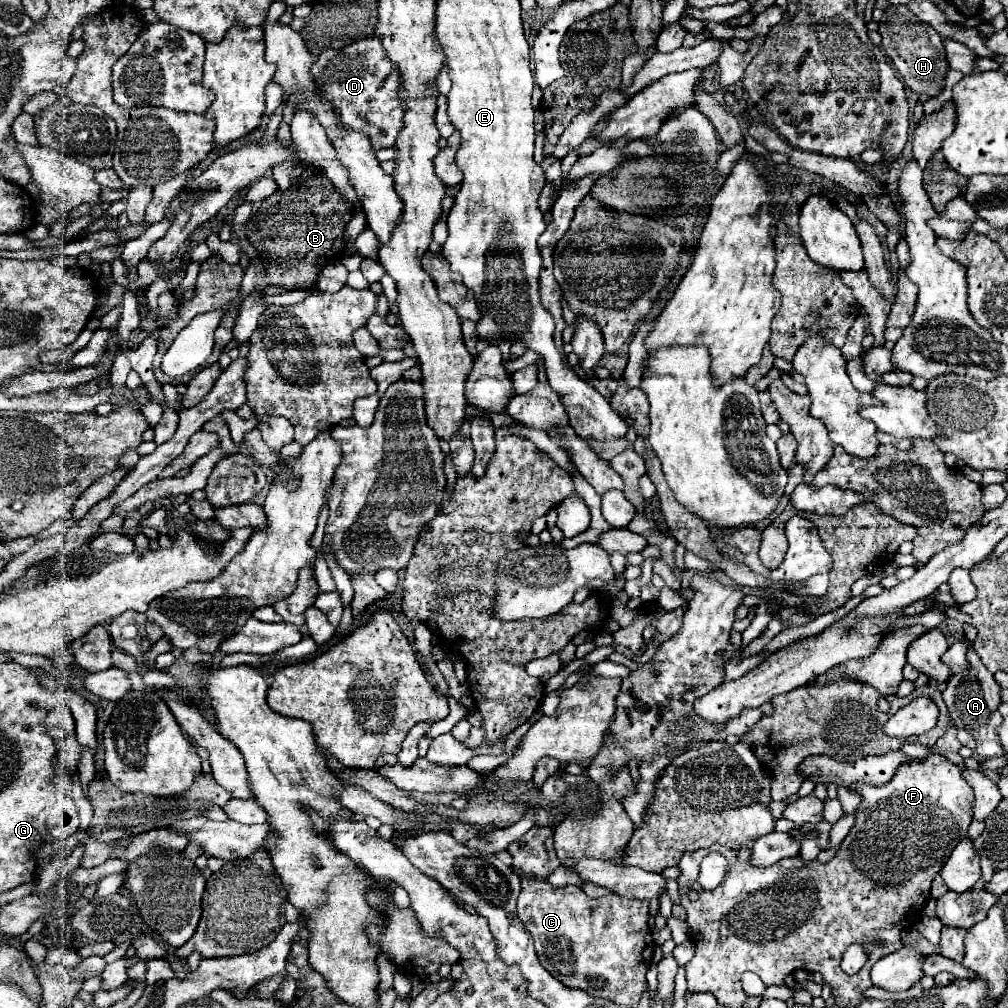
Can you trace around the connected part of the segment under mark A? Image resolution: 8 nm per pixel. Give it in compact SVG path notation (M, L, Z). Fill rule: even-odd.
M974 650L968 652L968 660L972 664L972 670L968 670L964 674L954 674L948 680L946 690L942 692L944 702L948 706L952 722L958 728L964 728L964 730L968 730L974 736L974 740L976 740L976 754L978 756L982 756L982 758L1002 756L1004 748L1000 746L1000 740L998 740L998 734L996 734L996 728L1002 722L1002 716L998 714L998 706L1002 704L1002 700L1000 700L1002 688L994 680L992 672L988 672L986 666L980 662L980 658L978 658L978 654Z

